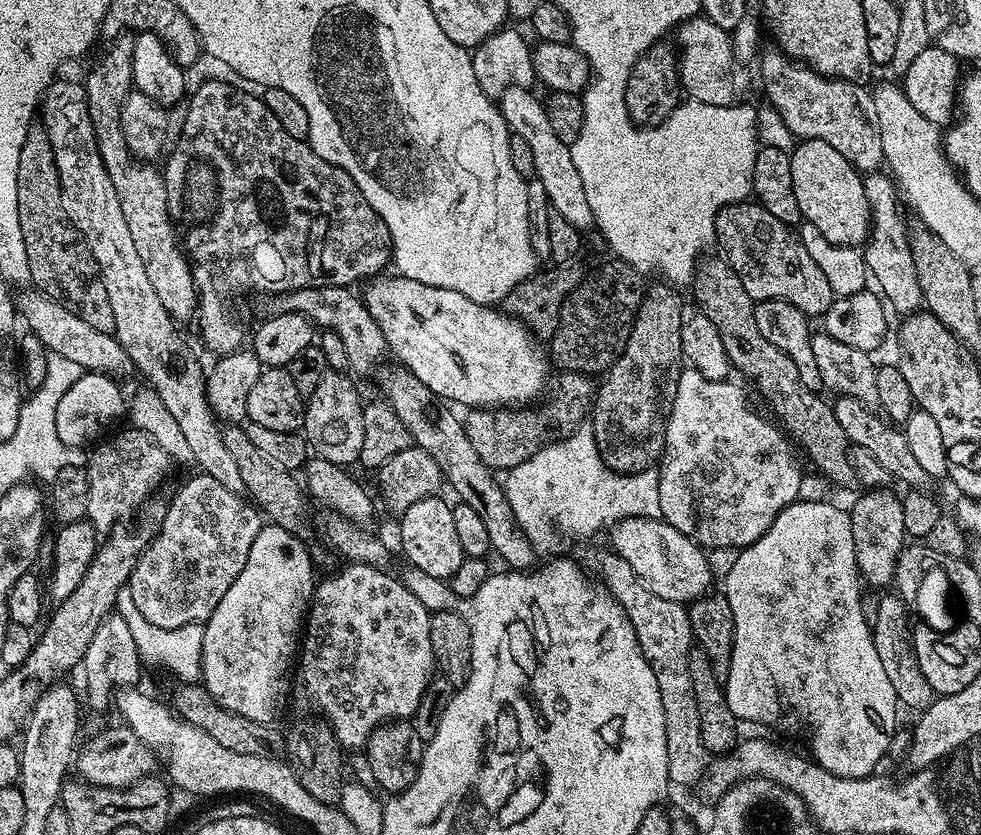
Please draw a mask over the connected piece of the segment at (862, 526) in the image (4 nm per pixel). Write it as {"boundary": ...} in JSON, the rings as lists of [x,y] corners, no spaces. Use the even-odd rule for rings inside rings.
{"boundary":[[[877,487],[865,491],[865,496],[856,500],[850,509],[854,550],[860,571],[860,579],[872,588],[889,587],[895,578],[895,566],[899,554],[906,547],[906,533],[902,522],[902,499],[887,487]]]}

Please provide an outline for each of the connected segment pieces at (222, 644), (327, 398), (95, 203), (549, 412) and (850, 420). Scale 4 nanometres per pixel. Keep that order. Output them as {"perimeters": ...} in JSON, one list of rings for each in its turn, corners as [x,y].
{"perimeters":[[[[268,522],[261,527],[258,538],[254,538],[254,546],[250,546],[250,558],[246,558],[246,566],[242,566],[242,574],[234,578],[234,586],[226,590],[222,597],[222,602],[210,614],[210,618],[204,624],[204,637],[202,638],[202,662],[200,663],[200,674],[202,683],[206,691],[218,701],[226,710],[234,714],[242,714],[242,718],[254,718],[254,722],[259,724],[272,724],[275,716],[280,712],[280,703],[284,700],[284,691],[290,688],[290,673],[294,668],[294,657],[298,652],[298,645],[302,640],[302,621],[308,615],[308,606],[312,602],[312,556],[308,553],[308,548],[299,540],[296,532],[286,530],[282,526]]],[[[325,372],[322,382],[318,382],[318,390],[307,397],[302,429],[311,451],[317,457],[343,466],[355,465],[362,454],[362,414],[365,401],[360,400],[360,392],[351,378],[351,375],[344,372]]],[[[57,79],[48,87],[48,94],[42,101],[42,116],[43,112],[42,126],[48,131],[50,146],[54,150],[54,162],[58,166],[60,175],[64,209],[68,217],[72,219],[73,226],[82,234],[82,238],[98,266],[102,282],[106,286],[106,298],[110,298],[110,307],[114,309],[116,340],[122,346],[122,350],[126,350],[133,369],[137,373],[140,371],[149,380],[147,383],[150,388],[160,396],[166,409],[178,422],[189,448],[193,451],[199,471],[205,476],[214,478],[226,490],[230,490],[236,495],[243,495],[245,483],[242,482],[238,462],[235,461],[234,454],[231,454],[226,447],[221,427],[214,419],[212,405],[209,404],[205,392],[205,365],[200,365],[192,357],[191,350],[184,345],[184,340],[180,337],[179,330],[176,329],[179,328],[177,321],[172,319],[166,306],[162,306],[162,298],[158,298],[154,285],[150,282],[150,274],[146,274],[146,262],[142,262],[141,256],[138,255],[138,246],[134,246],[134,238],[131,237],[126,217],[122,214],[122,202],[118,202],[118,190],[114,190],[114,182],[110,180],[110,174],[102,162],[102,154],[98,150],[83,83],[75,84],[72,80]]],[[[561,371],[559,375],[560,389],[557,390],[556,397],[548,401],[545,399],[539,406],[528,406],[523,410],[512,406],[473,408],[467,413],[464,429],[485,466],[491,470],[507,470],[518,466],[548,445],[572,435],[585,423],[594,399],[593,377],[566,371]]],[[[837,395],[832,409],[846,433],[846,438],[855,446],[866,450],[889,471],[893,481],[901,480],[912,490],[924,490],[932,484],[934,477],[922,470],[922,465],[917,462],[915,455],[910,451],[910,442],[906,442],[903,431],[897,425],[889,422],[879,411],[873,410],[869,405],[863,404],[858,398]]]]}

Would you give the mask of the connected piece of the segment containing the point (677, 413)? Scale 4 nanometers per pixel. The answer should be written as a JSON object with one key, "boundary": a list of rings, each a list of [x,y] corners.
{"boundary":[[[691,366],[685,367],[681,371],[678,378],[678,390],[674,398],[674,406],[672,407],[672,413],[670,414],[665,430],[663,455],[658,461],[658,471],[660,473],[658,498],[660,499],[661,517],[670,526],[674,526],[674,530],[686,534],[695,544],[699,544],[705,550],[713,550],[712,548],[732,548],[731,550],[739,550],[747,548],[749,544],[758,542],[758,538],[762,538],[762,534],[766,534],[766,530],[770,530],[774,518],[778,518],[778,514],[784,508],[788,508],[790,505],[796,503],[802,496],[802,492],[800,492],[800,468],[796,465],[796,456],[792,453],[791,446],[787,444],[789,441],[786,439],[785,433],[775,423],[772,423],[772,425],[768,421],[763,420],[748,405],[748,400],[744,397],[739,386],[730,383],[727,379],[711,381],[708,378],[704,378],[698,369]]]}

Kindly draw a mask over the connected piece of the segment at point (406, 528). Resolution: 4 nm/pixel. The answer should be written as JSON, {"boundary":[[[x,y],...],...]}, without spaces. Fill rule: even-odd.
{"boundary":[[[439,495],[427,496],[399,513],[400,548],[411,567],[422,570],[433,578],[447,581],[458,571],[458,566],[462,566],[466,557],[462,545],[458,543],[452,504],[440,499]]]}

